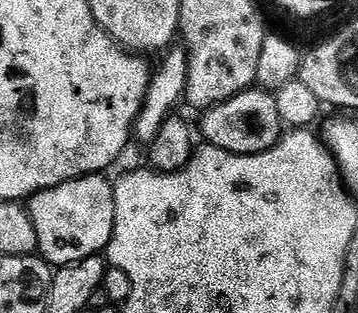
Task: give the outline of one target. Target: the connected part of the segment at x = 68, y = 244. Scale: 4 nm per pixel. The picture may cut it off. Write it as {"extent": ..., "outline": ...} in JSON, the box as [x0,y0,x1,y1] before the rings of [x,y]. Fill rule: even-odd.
{"extent":[28,173,116,267],"outline":[[[93,173],[90,177],[72,179],[68,183],[60,183],[56,187],[48,187],[28,198],[28,208],[32,215],[32,223],[36,227],[37,256],[43,257],[52,267],[61,267],[80,263],[80,259],[97,257],[105,254],[110,246],[112,231],[116,223],[116,199],[111,178],[101,173]]]}

